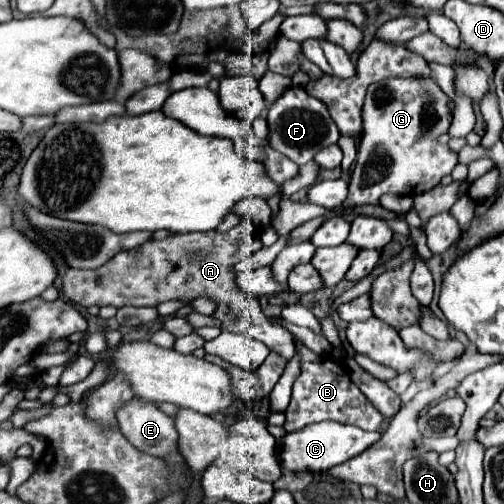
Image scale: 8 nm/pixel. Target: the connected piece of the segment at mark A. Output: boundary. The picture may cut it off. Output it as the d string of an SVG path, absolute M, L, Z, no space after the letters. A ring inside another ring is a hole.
M241 217L241 225L233 227L227 233L205 231L205 233L175 233L163 241L147 241L145 245L121 251L111 261L97 269L67 269L63 277L63 295L71 303L79 303L83 307L91 305L113 305L113 307L157 307L163 301L183 299L191 301L199 295L207 295L217 301L217 311L212 315L223 323L225 331L245 333L269 349L277 351L285 359L293 357L295 343L289 331L283 327L271 325L269 317L263 315L255 297L247 297L247 293L235 281L233 265L245 257L245 253L255 253L263 246L260 228L254 227L249 217ZM109 301L155 301L155 303L109 303Z

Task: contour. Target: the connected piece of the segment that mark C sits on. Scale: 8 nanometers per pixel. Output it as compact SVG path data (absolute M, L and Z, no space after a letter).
M321 421L321 423L311 423L309 427L301 429L301 431L287 433L285 437L281 437L277 441L277 457L279 457L283 471L293 471L293 473L327 471L327 469L341 465L341 463L349 461L351 457L359 455L361 451L365 451L379 439L381 439L379 431L363 431L359 427L341 425L335 421Z

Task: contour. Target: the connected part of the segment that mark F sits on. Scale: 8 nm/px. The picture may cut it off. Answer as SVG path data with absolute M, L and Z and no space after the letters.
M287 89L281 99L277 99L269 111L267 111L267 121L269 121L269 143L283 155L287 155L291 161L297 165L309 163L315 153L331 143L337 143L339 139L339 129L335 121L329 115L329 109L325 103L319 99L307 95L303 89Z

